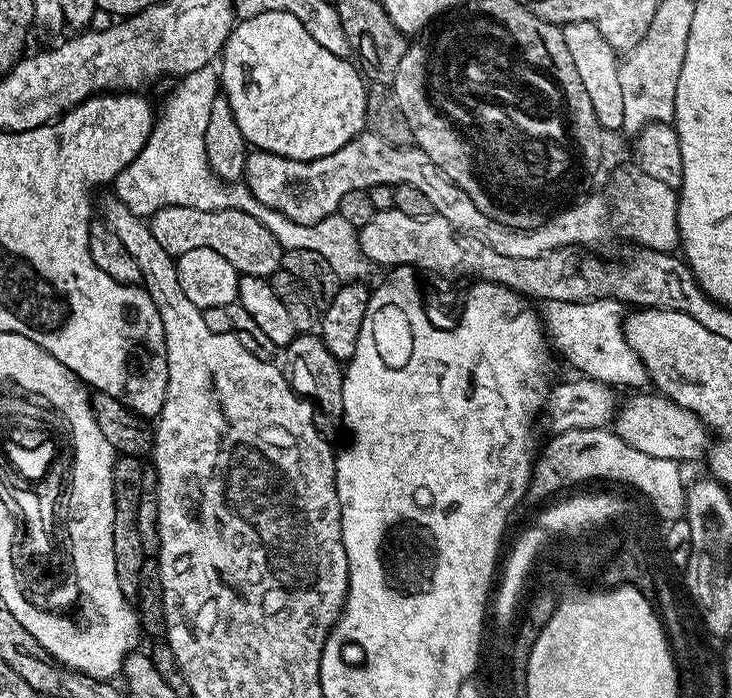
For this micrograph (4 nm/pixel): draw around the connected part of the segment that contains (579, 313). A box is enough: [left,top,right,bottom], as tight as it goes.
[538,300,649,390]

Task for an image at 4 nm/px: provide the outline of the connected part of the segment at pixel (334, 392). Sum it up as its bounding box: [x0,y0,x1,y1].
[282,334,344,438]

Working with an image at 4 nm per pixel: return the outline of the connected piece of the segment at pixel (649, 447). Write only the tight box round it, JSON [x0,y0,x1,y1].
[614,394,710,462]

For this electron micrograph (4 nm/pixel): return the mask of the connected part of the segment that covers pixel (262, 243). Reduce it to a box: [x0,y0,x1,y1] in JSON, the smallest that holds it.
[150,206,284,278]

